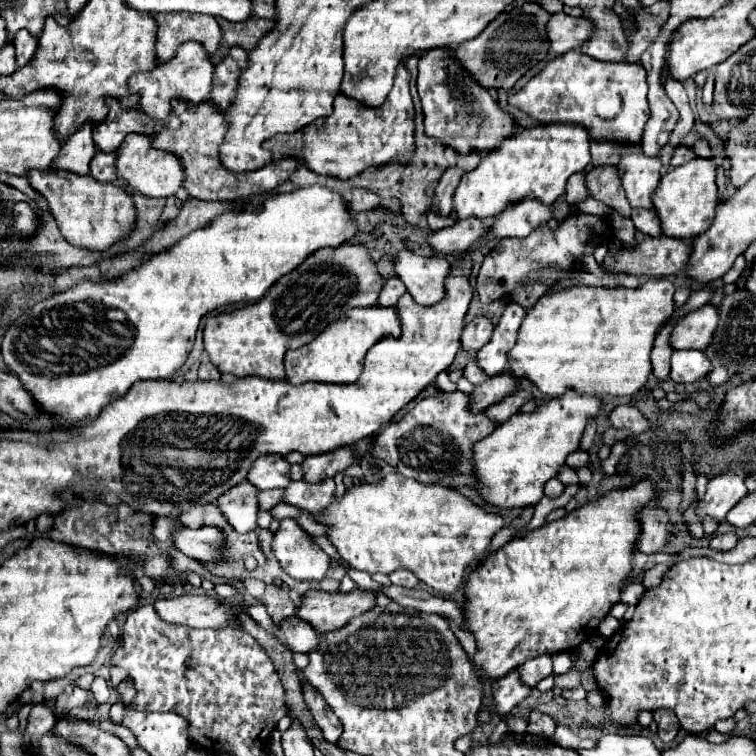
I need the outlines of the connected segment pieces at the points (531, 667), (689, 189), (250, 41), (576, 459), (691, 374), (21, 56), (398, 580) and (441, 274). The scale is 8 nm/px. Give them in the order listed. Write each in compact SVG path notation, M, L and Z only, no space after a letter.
M552 657L530 659L530 661L522 663L518 669L522 673L522 681L526 681L526 685L530 685L530 687L536 687L538 681L552 675Z
M694 159L686 165L668 169L662 177L658 193L654 193L656 215L662 221L662 231L674 239L690 239L704 233L716 215L718 205L718 185L716 185L716 161L714 159Z
M252 17L252 21L246 23L230 23L226 19L218 19L218 23L222 25L224 31L224 43L228 47L236 45L246 51L252 51L258 45L258 41L274 27L274 21L258 17Z
M578 449L578 451L570 453L570 457L566 459L566 465L570 465L572 469L578 469L578 467L586 467L588 463L590 463L590 455L588 455L586 451L582 451L582 449Z
M682 349L672 353L670 377L676 383L694 383L700 377L706 377L712 371L712 363L704 351Z
M22 29L22 31L18 31L18 33L14 35L12 43L14 43L14 47L16 47L16 65L18 65L18 67L24 67L24 65L30 61L30 57L34 55L38 39L36 39L34 35L30 35L28 31Z
M398 569L398 571L390 573L390 581L394 585L402 585L402 587L418 587L418 583L420 583L420 579L408 569Z
M400 251L394 261L396 275L406 283L406 289L416 303L434 305L446 297L446 277L450 273L450 263L446 259Z

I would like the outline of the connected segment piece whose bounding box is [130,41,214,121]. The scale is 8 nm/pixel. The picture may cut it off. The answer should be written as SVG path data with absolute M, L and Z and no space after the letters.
M188 41L184 43L178 53L174 55L172 61L159 63L156 69L150 73L136 73L130 77L130 93L138 93L140 95L140 103L138 107L152 119L162 121L170 115L170 99L176 97L180 91L180 97L186 97L190 103L198 105L202 101L208 101L210 93L212 93L212 77L214 77L214 63L210 61L206 49L196 43L196 41Z

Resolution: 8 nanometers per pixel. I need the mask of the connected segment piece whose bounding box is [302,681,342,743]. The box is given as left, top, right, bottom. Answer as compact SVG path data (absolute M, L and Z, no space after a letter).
M302 681L302 689L304 689L306 705L310 707L312 717L316 721L316 725L320 727L324 739L330 743L336 743L340 739L340 733L342 733L342 725L340 725L336 713L326 705L322 693L314 685L310 685L308 681Z

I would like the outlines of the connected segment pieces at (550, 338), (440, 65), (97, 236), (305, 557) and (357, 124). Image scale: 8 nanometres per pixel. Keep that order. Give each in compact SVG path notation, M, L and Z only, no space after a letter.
M648 279L644 285L636 287L636 289L628 289L628 287L588 287L588 285L582 285L582 287L572 287L568 291L556 291L556 293L548 293L548 295L542 295L538 299L538 303L528 311L526 315L526 321L522 321L522 327L520 327L520 333L518 333L518 341L516 341L516 347L510 351L510 371L518 377L528 377L530 381L534 381L540 391L544 395L550 395L550 397L556 397L556 395L562 395L566 387L572 387L580 393L586 393L586 395L616 395L616 397L626 397L626 395L636 395L646 383L648 383L648 377L652 375L652 361L650 361L650 351L654 347L654 339L660 331L660 327L664 325L666 319L672 317L676 305L674 305L674 285L668 281L668 279Z
M430 49L420 57L418 93L424 109L426 135L452 147L456 153L492 151L516 129L514 117L492 99L490 91L482 87L448 49Z
M30 169L28 181L40 195L44 195L62 235L76 247L102 251L134 227L134 201L126 191L112 183L100 183L92 175L76 175L60 169Z
M284 519L272 541L276 559L294 579L324 579L330 557L320 549L296 519Z
M402 61L396 69L396 79L390 95L378 107L368 107L352 97L338 95L334 99L334 109L330 117L318 119L305 128L308 131L302 147L298 153L298 133L290 135L276 135L270 147L282 155L298 157L308 169L332 175L340 179L350 179L370 165L384 165L386 161L410 161L410 153L414 153L414 105L410 95L410 71Z

